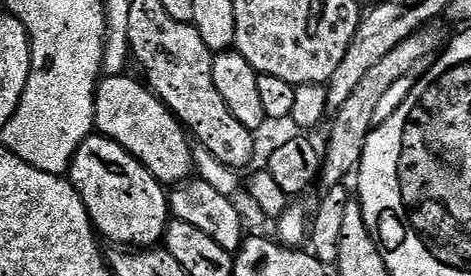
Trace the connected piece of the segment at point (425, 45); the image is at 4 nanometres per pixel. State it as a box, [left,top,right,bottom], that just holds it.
[319,30,447,191]

